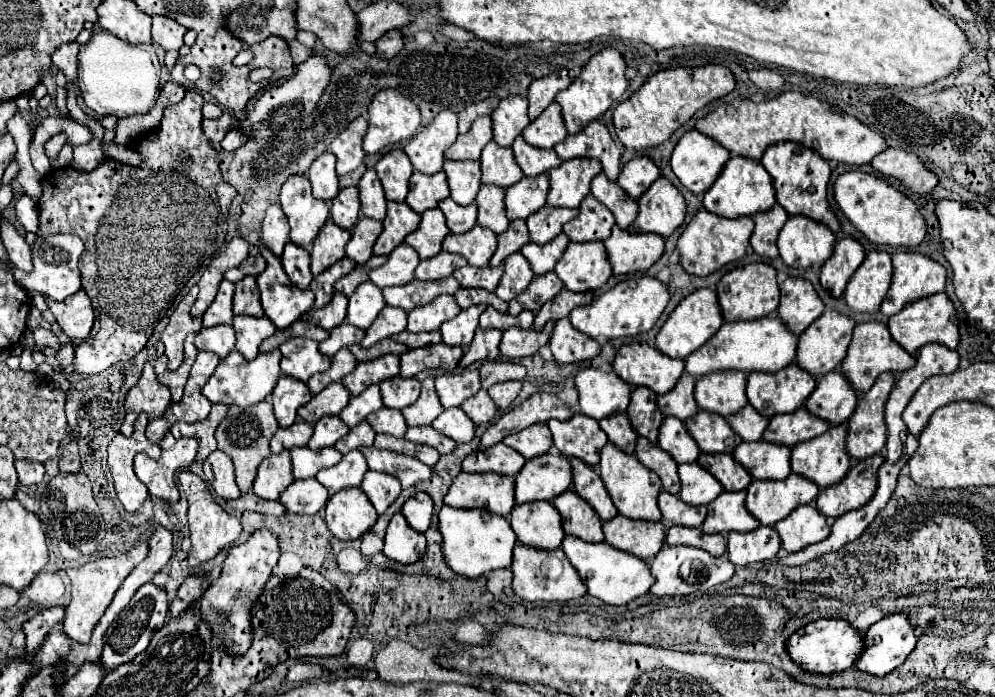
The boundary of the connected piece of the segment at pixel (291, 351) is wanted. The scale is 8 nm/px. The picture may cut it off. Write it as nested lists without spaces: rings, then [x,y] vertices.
[[[292,338],[280,346],[282,362],[280,368],[286,376],[308,382],[318,372],[328,370],[330,358],[318,352],[318,344],[308,338]]]

